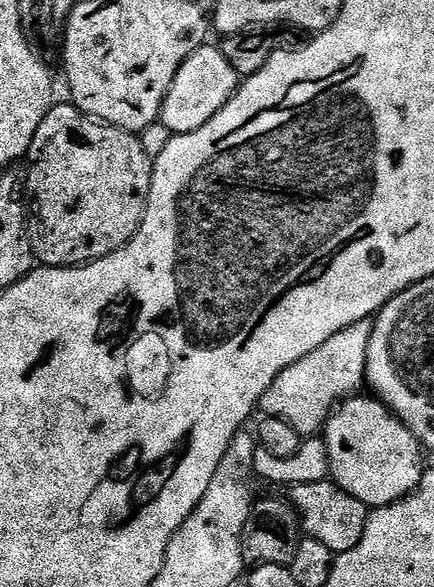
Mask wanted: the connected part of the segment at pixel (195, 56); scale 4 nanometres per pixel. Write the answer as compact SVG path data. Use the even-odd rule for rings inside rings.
M203 45L195 49L183 61L179 73L175 73L175 81L171 81L171 89L163 101L163 109L159 122L167 125L167 129L174 135L183 133L195 133L195 129L203 129L227 101L237 91L239 86L239 76L235 69L231 69L231 61L223 57L220 46Z

